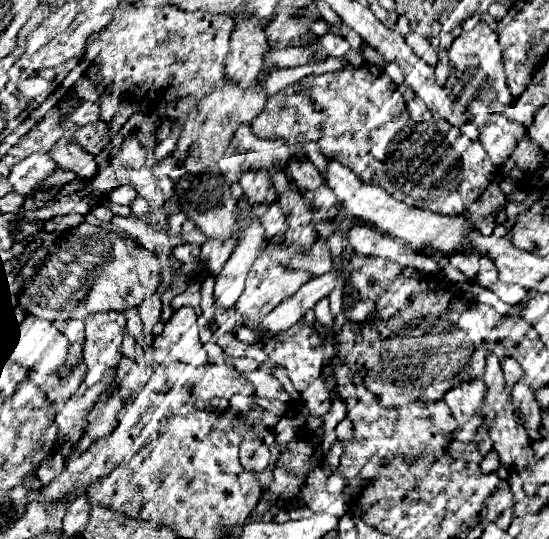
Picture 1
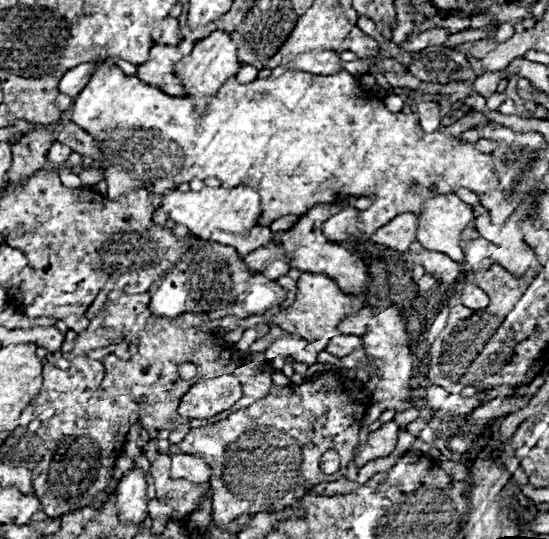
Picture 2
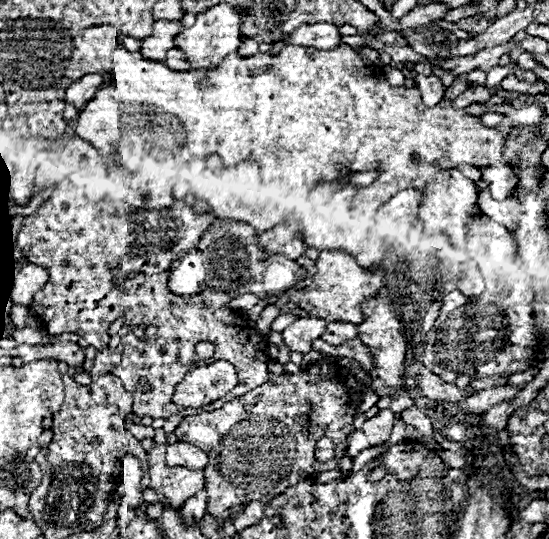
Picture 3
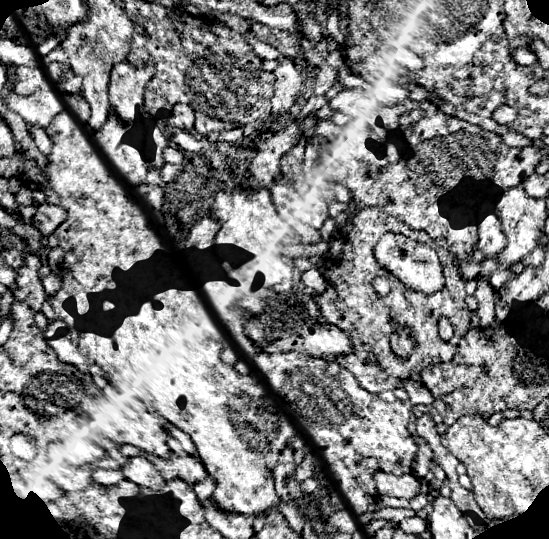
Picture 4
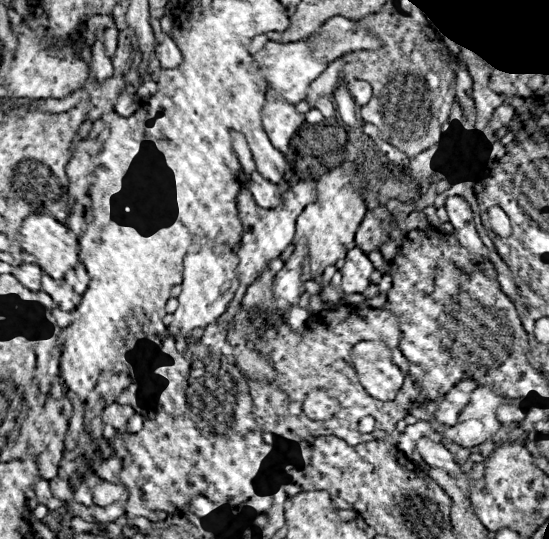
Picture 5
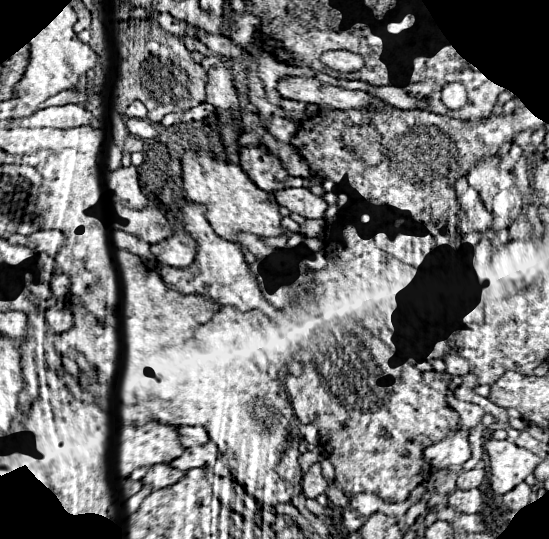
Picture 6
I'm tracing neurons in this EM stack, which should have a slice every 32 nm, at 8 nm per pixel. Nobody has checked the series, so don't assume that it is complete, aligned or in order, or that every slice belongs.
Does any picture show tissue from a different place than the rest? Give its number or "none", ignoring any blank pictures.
1

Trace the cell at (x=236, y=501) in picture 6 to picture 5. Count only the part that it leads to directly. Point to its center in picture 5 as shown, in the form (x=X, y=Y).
(x=48, y=369)

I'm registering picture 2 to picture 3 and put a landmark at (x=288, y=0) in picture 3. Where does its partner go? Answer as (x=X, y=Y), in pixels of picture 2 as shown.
(x=286, y=25)

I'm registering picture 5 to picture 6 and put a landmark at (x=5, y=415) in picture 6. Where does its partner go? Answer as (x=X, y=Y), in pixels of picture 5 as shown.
(x=30, y=91)

